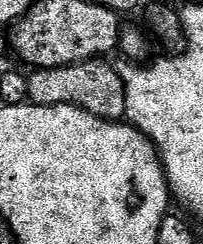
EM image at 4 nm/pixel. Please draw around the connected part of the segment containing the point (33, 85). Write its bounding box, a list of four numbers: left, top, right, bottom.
[28,59,126,122]

